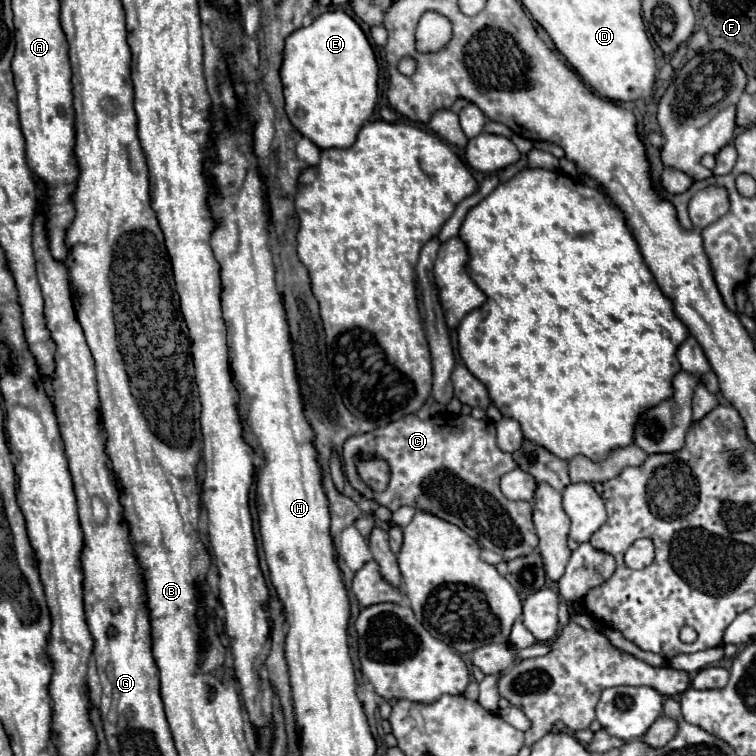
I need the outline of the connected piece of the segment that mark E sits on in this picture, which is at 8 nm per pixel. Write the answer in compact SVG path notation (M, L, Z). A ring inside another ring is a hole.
M330 10L318 16L310 26L292 32L286 38L282 84L286 114L290 122L310 138L318 148L348 148L364 122L372 116L378 98L378 64L374 50L344 10Z

